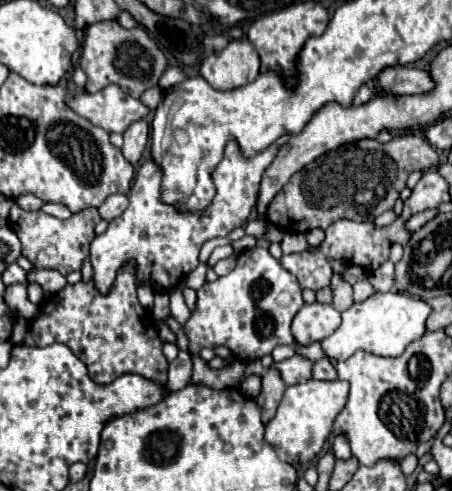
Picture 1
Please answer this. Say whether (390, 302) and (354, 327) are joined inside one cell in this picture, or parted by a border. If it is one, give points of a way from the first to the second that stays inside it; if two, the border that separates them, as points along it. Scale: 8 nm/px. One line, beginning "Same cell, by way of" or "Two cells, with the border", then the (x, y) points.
Same cell, by way of (372, 318)

